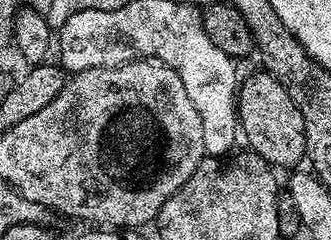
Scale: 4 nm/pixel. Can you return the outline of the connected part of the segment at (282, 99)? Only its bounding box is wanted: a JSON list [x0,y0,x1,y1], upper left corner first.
[237,72,307,168]

